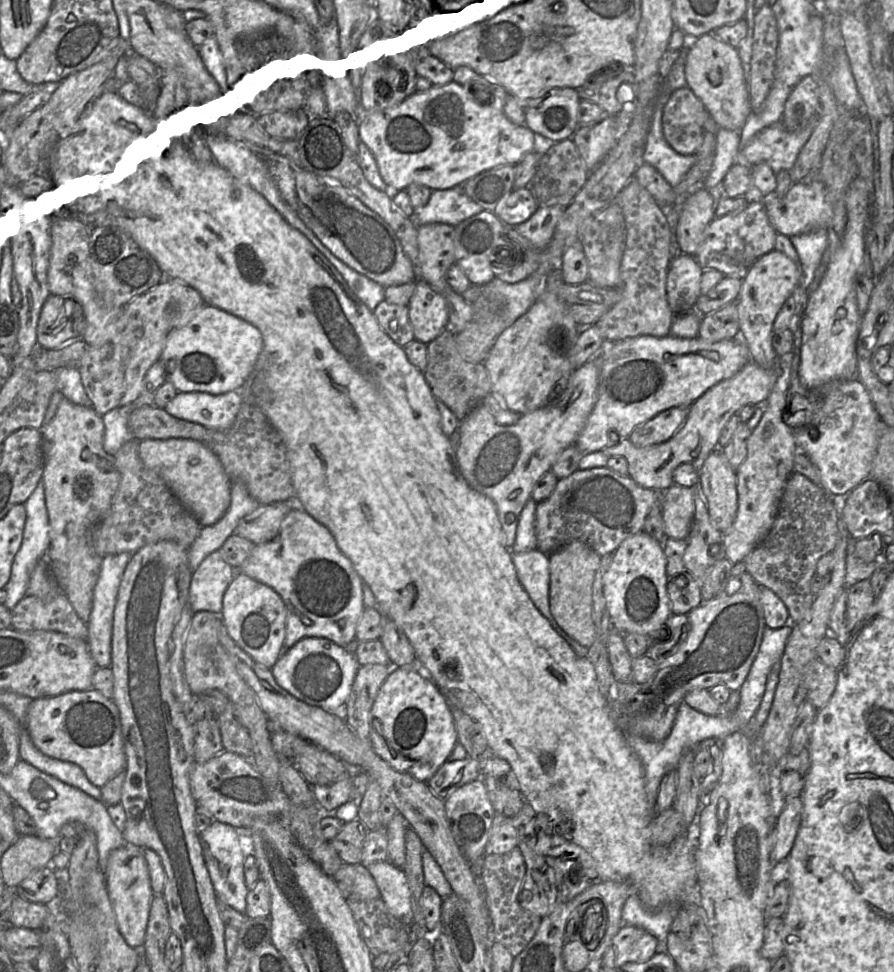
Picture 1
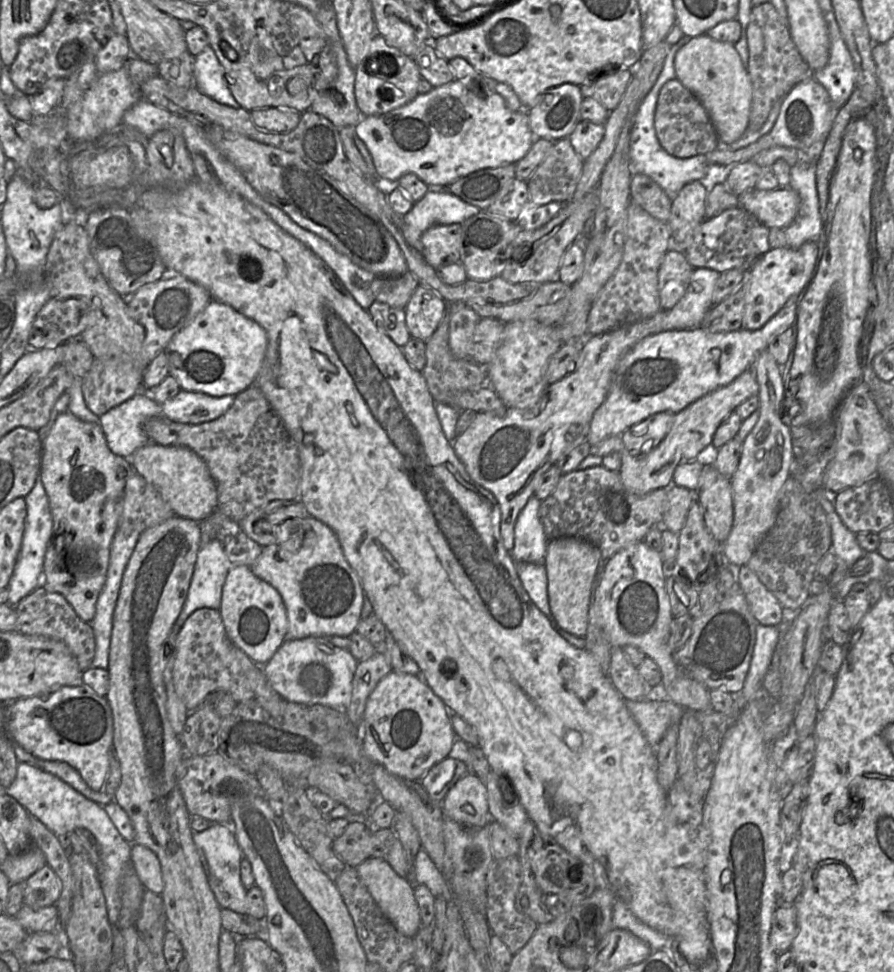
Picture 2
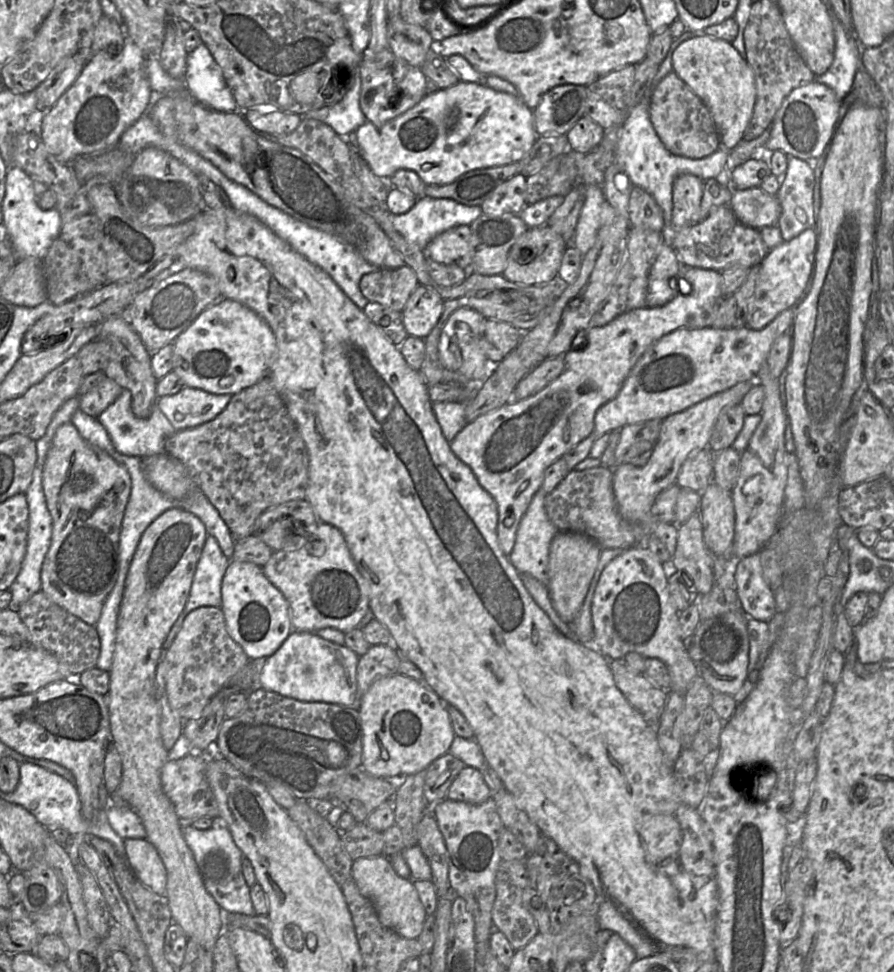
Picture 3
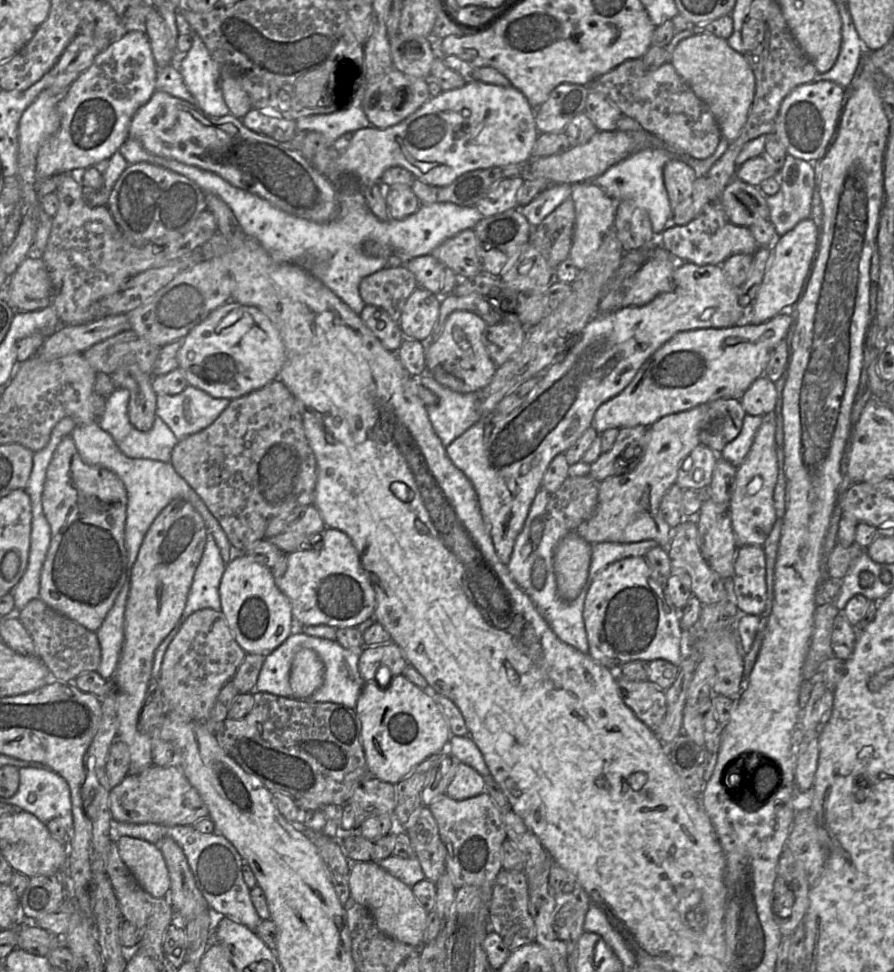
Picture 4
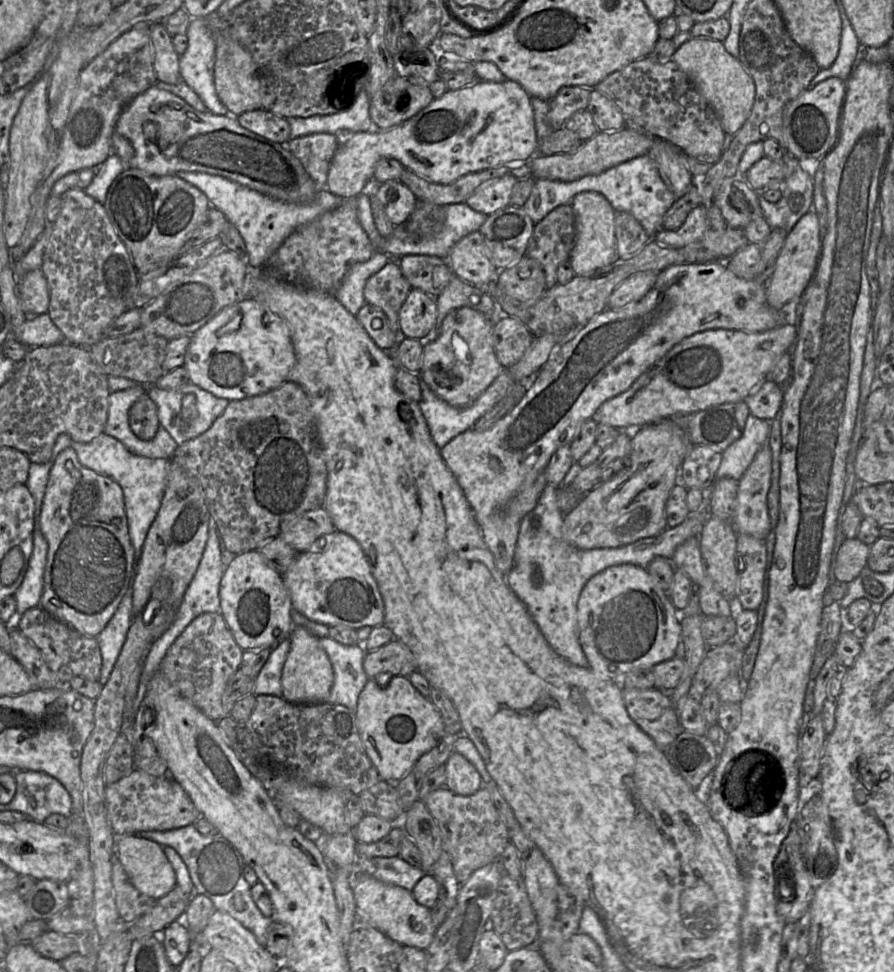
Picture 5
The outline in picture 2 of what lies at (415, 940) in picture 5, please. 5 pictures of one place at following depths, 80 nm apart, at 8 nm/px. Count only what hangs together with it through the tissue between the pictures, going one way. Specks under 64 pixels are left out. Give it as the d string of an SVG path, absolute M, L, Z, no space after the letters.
M367 858L355 869L375 903L396 929L407 937L415 937L423 925L414 896L414 888L411 887L406 878L398 876L384 858Z

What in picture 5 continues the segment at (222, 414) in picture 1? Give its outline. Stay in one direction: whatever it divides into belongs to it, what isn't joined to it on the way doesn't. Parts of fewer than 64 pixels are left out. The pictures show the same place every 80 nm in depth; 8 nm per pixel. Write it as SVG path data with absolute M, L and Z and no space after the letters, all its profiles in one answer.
M191 382L174 390L161 389L156 385L147 386L146 393L157 406L161 426L178 445L207 431L230 403L228 399L216 397Z

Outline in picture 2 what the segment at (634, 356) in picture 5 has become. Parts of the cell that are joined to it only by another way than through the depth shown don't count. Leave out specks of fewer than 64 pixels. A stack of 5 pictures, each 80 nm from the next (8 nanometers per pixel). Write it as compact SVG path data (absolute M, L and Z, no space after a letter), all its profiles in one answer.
M694 268L685 294L673 308L662 309L652 317L617 327L601 335L587 335L576 369L549 385L535 405L527 408L508 408L503 417L491 412L477 412L468 428L453 440L453 450L468 474L475 482L490 491L500 506L500 533L503 545L508 551L514 546L517 518L534 495L544 472L556 464L564 453L586 441L593 414L607 397L612 375L620 359L636 343L650 335L701 327L705 315L713 306L712 296L719 277L720 273L715 270Z

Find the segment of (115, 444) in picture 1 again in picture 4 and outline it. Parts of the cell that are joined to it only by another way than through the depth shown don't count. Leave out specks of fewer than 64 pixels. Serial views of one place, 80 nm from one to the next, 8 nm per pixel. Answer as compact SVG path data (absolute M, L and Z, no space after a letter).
M117 388L109 394L106 397L104 412L98 421L101 428L113 437L119 449L130 458L170 462L173 448L179 439L159 416L155 417L153 426L149 431L143 432L136 429L130 422L128 415L129 400L130 391L126 388Z

